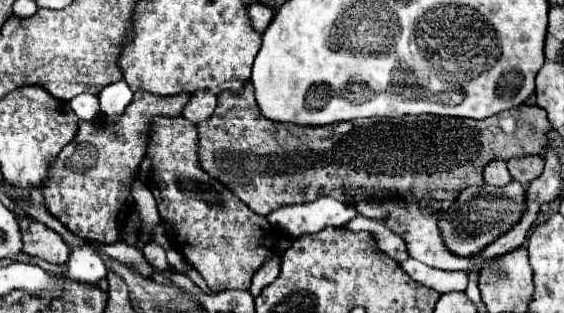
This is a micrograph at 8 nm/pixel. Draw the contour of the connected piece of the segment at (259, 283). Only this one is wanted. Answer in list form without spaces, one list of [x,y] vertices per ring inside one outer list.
[[[279,254],[267,256],[265,262],[263,262],[263,266],[255,272],[253,284],[251,284],[249,292],[251,292],[253,296],[259,296],[263,288],[279,276],[279,270],[281,270],[281,256],[279,256]]]

